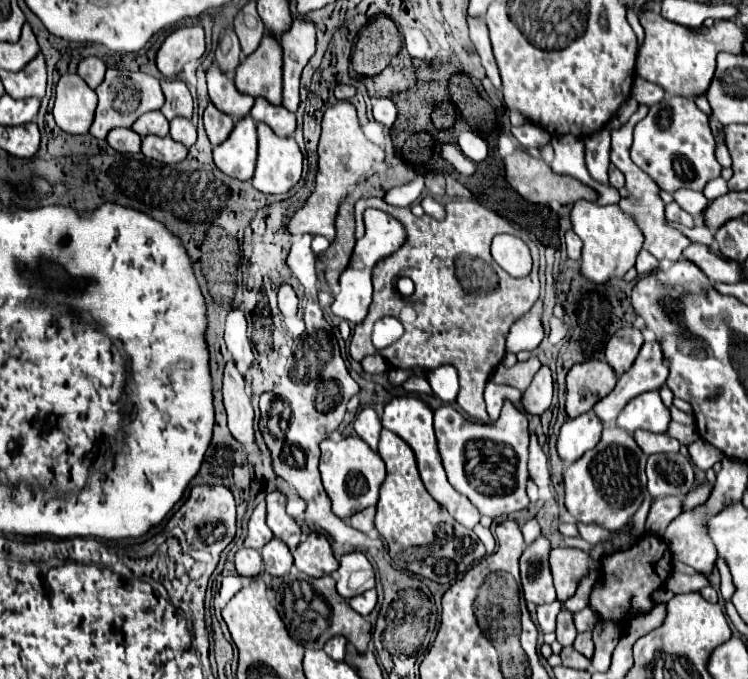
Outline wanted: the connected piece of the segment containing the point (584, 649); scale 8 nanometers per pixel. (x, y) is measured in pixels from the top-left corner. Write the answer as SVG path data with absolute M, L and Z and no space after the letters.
M578 633L576 641L574 641L574 647L584 655L584 657L592 657L594 653L594 643L592 643L592 633Z

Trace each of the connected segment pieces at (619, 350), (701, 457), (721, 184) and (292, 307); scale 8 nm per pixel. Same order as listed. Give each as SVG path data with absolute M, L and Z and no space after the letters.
M622 327L612 335L612 339L606 345L606 363L614 367L616 375L622 375L626 367L634 361L634 355L638 355L640 347L644 343L644 337L640 329L636 327Z
M696 439L694 443L690 443L688 455L690 455L690 461L694 463L694 467L698 467L702 471L710 469L714 463L718 463L723 458L722 452L712 443L706 443L704 439Z
M718 177L718 179L710 181L710 183L706 185L706 189L702 191L702 195L704 195L708 201L718 199L718 197L720 197L720 195L724 195L724 193L726 193L726 181L724 181L722 177Z
M282 284L277 293L278 308L285 317L290 317L298 311L298 298L293 288L287 284Z

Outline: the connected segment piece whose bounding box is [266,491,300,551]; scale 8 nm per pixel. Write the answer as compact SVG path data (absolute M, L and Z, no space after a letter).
M272 491L266 495L266 505L268 505L268 527L272 529L274 537L282 539L290 547L290 551L294 551L300 543L300 527L286 513L286 497L280 491Z

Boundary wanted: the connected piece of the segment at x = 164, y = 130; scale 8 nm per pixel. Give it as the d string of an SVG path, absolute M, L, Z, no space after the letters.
M152 111L152 113L144 113L134 125L132 129L140 135L158 135L158 137L166 137L168 135L168 119L160 113L160 111Z

